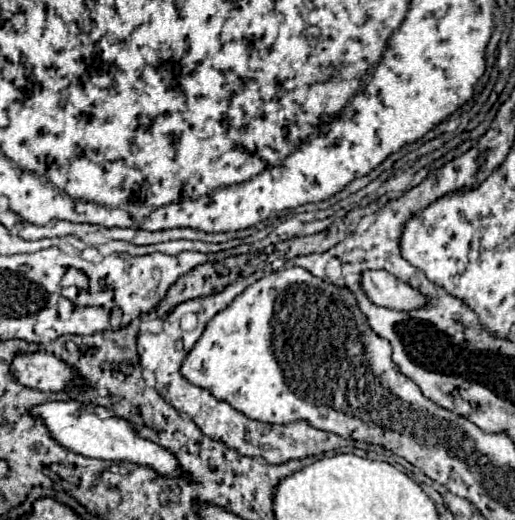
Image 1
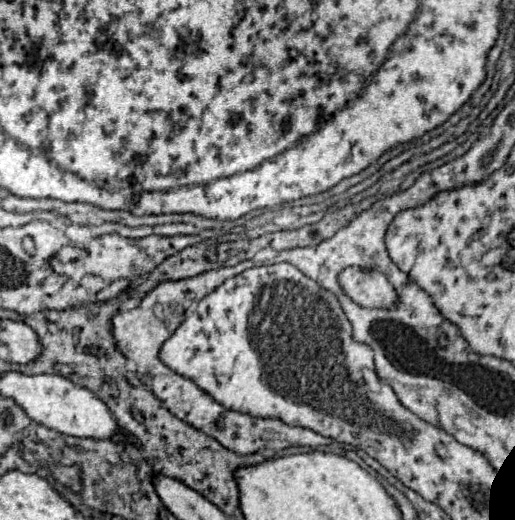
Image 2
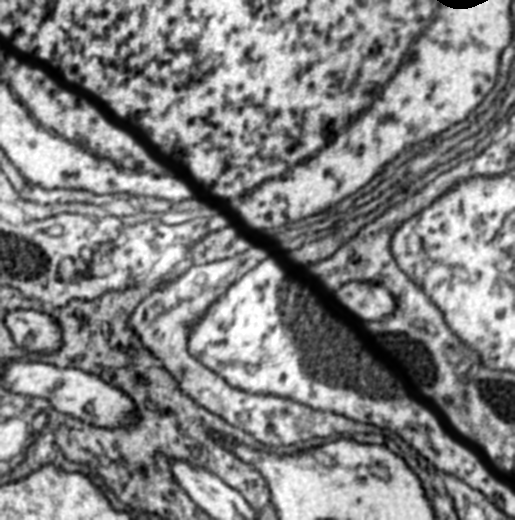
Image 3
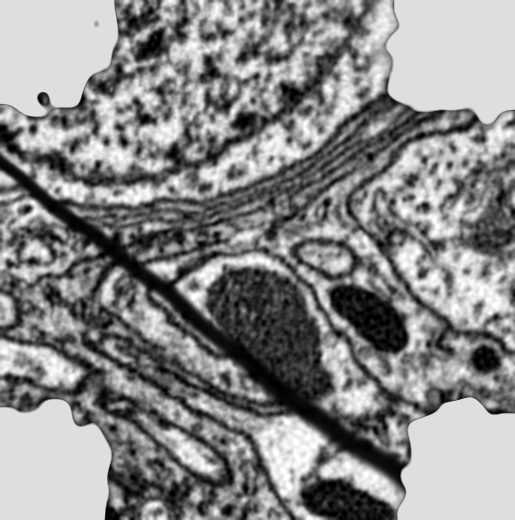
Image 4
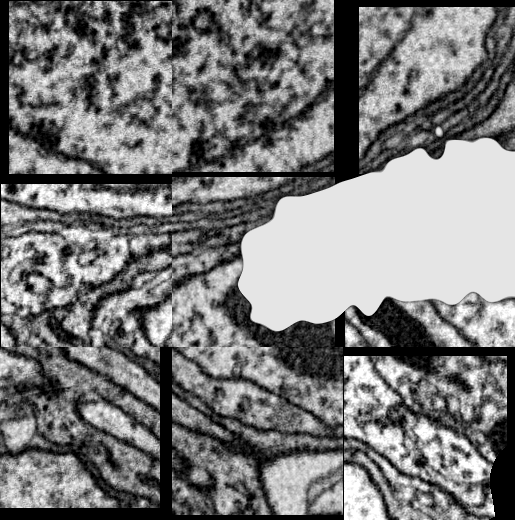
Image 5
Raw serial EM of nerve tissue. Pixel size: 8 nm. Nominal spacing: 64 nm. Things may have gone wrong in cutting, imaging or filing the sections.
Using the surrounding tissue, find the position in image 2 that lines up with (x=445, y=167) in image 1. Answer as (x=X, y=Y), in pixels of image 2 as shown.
(x=441, y=175)

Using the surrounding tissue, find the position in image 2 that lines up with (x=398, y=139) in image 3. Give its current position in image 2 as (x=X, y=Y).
(x=383, y=130)

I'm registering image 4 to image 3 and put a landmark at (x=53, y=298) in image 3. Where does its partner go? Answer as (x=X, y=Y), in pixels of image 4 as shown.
(x=25, y=281)

